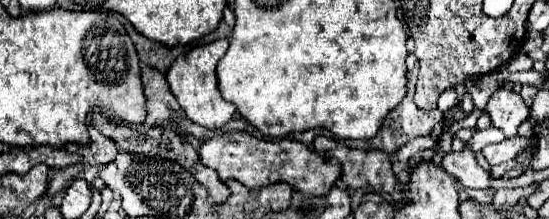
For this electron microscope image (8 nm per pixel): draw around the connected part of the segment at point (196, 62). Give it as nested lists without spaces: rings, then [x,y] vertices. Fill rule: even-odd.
[[[218,39],[208,45],[194,47],[190,53],[176,57],[176,61],[166,71],[166,81],[170,85],[170,93],[176,97],[178,105],[184,109],[186,117],[206,129],[224,127],[236,113],[236,107],[222,99],[216,89],[216,63],[228,49],[228,39]]]

